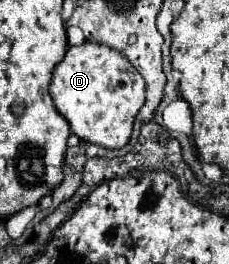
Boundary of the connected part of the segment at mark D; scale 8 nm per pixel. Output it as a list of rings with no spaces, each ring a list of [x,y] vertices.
[[[85,41],[67,49],[67,55],[53,71],[49,93],[79,139],[107,149],[121,149],[127,145],[135,115],[145,103],[145,81],[119,51]]]

